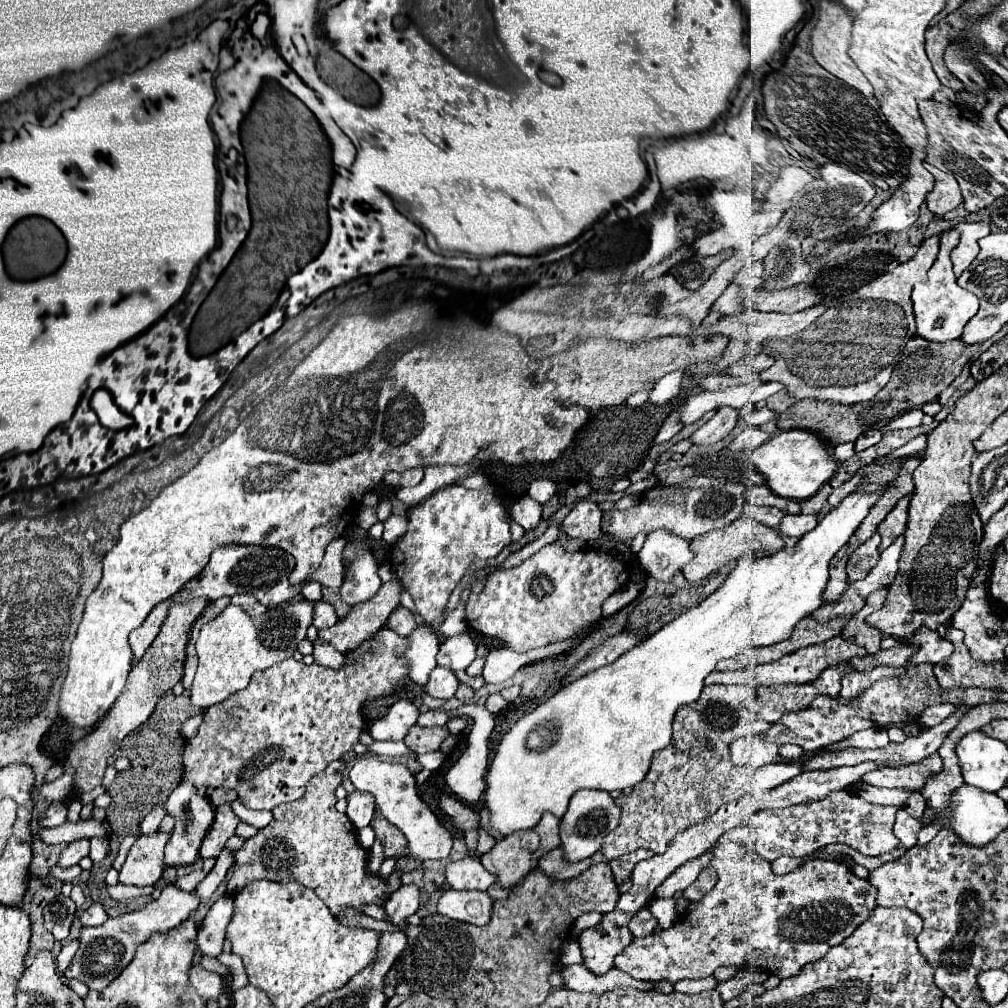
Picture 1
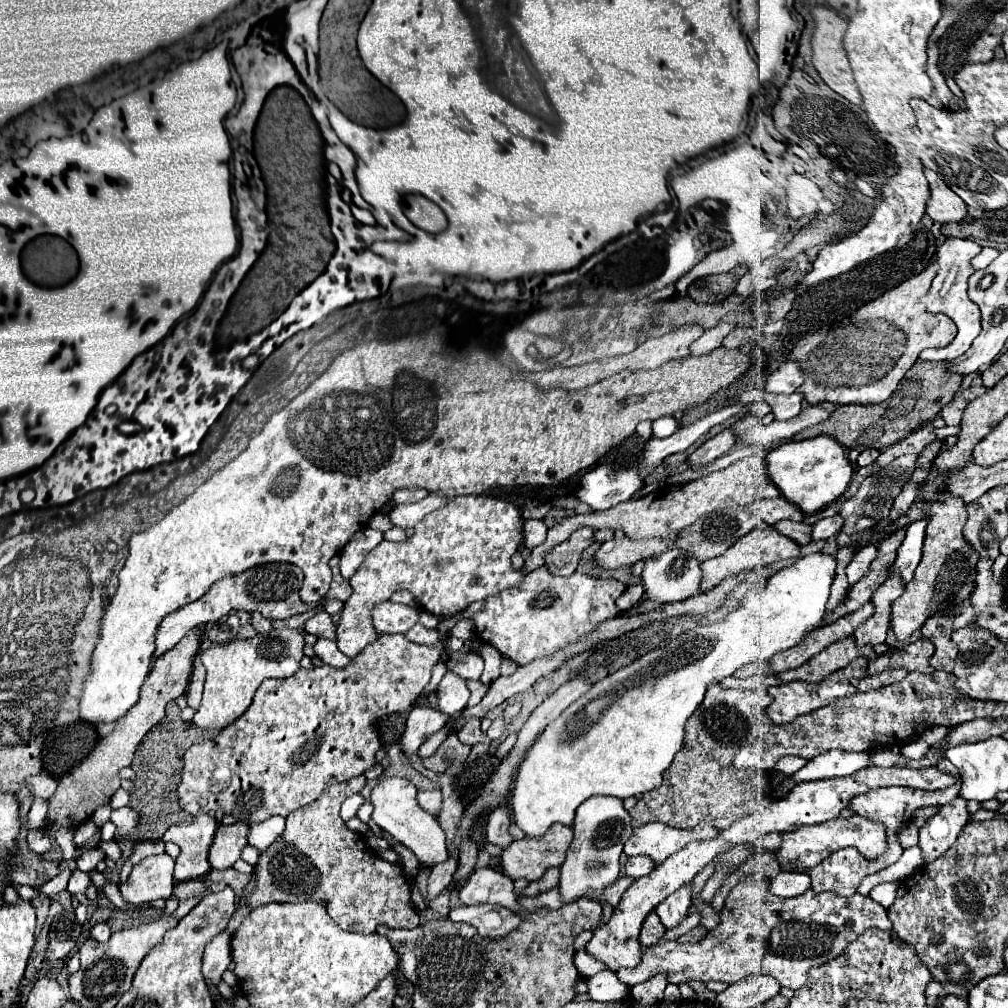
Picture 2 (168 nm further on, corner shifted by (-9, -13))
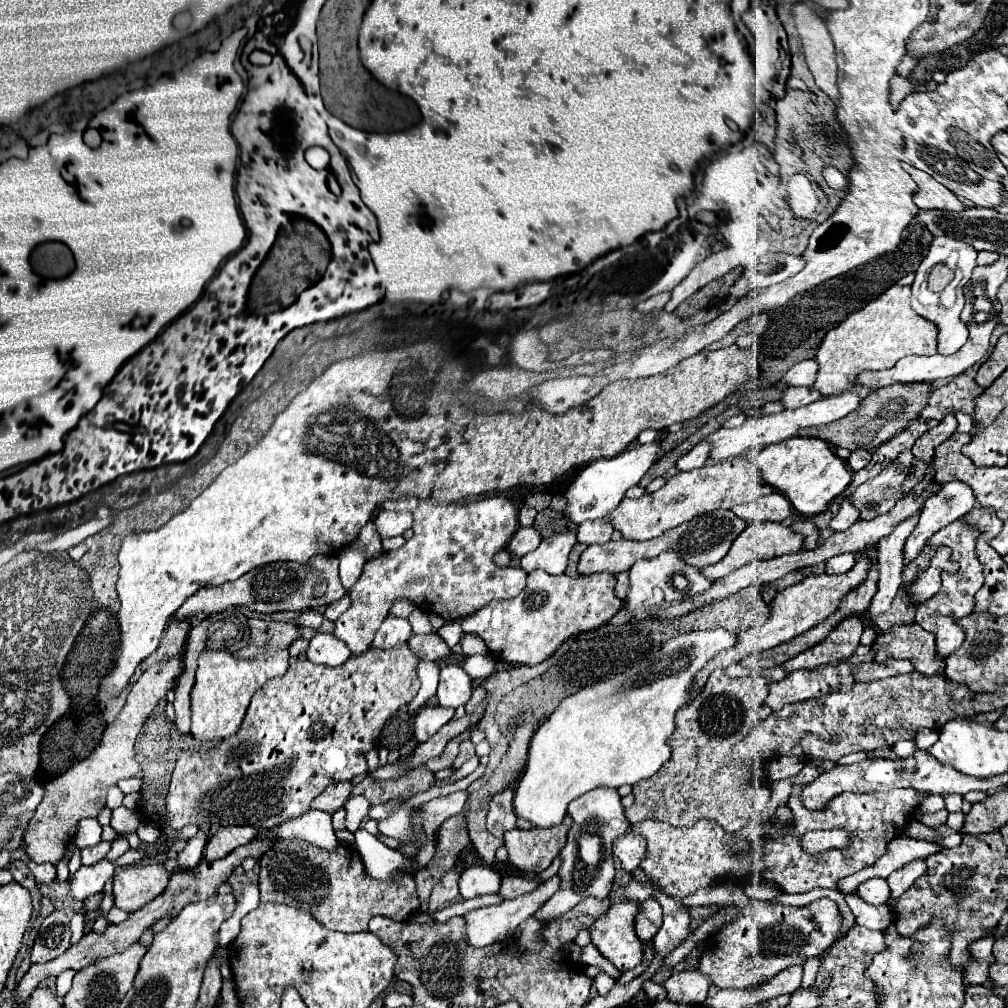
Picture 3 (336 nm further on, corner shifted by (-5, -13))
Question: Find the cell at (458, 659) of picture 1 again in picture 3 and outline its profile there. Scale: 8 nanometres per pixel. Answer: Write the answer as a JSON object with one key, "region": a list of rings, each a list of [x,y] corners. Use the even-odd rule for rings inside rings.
{"region":[[[471,655],[471,657],[465,657],[463,661],[463,669],[473,681],[487,679],[495,671],[495,665],[497,665],[497,659],[493,655]]]}

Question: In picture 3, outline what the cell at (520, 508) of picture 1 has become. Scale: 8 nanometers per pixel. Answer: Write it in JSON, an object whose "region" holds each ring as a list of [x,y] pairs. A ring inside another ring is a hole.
{"region":[[[519,527],[509,541],[509,551],[517,557],[523,557],[535,547],[539,547],[539,543],[541,543],[541,535],[535,527]]]}

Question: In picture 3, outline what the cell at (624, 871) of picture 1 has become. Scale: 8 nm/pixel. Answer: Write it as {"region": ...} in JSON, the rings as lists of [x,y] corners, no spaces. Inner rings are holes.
{"region":[[[627,831],[625,835],[613,841],[613,855],[619,857],[623,869],[629,873],[637,869],[641,859],[645,857],[645,839],[641,835]]]}

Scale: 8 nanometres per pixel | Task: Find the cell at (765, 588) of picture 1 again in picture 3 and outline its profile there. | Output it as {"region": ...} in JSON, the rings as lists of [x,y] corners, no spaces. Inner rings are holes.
{"region":[[[725,629],[683,633],[679,637],[669,639],[651,659],[631,667],[623,675],[601,681],[597,685],[589,685],[575,695],[565,697],[561,705],[553,711],[553,715],[549,715],[531,737],[527,767],[515,789],[515,813],[523,819],[529,819],[535,827],[553,827],[563,821],[567,805],[579,795],[595,787],[617,789],[621,785],[635,785],[657,773],[659,767],[671,757],[671,747],[667,739],[675,731],[673,719],[677,709],[681,709],[689,699],[699,693],[693,691],[695,673],[721,649],[729,649],[735,643],[737,637]],[[677,659],[681,661],[677,663]],[[659,663],[663,663],[661,671],[655,669]]]}

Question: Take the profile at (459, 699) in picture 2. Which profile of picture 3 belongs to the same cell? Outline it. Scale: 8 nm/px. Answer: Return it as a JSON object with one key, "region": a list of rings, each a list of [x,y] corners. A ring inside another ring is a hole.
{"region":[[[445,665],[439,673],[437,699],[441,707],[465,705],[471,697],[471,677],[459,665]]]}

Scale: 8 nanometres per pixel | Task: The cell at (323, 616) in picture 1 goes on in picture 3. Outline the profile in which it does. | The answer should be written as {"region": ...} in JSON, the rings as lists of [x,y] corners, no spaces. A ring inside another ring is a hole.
{"region":[[[303,611],[299,615],[299,625],[301,627],[313,627],[313,629],[319,629],[323,623],[323,615],[317,613],[317,611]]]}

